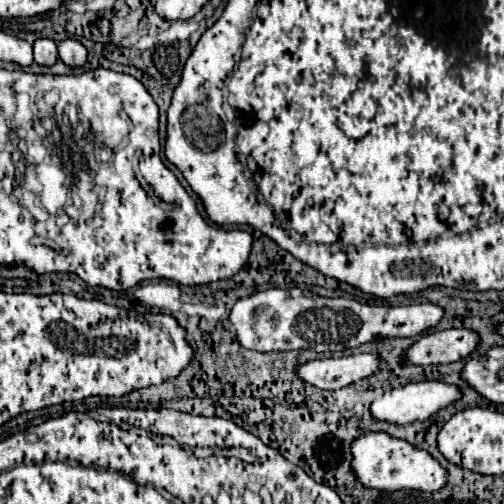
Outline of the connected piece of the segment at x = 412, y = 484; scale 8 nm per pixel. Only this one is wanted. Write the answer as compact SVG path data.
M373 432L367 436L361 436L351 444L353 452L353 470L359 478L359 482L367 488L415 488L415 490L427 490L435 492L443 488L447 480L447 470L425 450L419 450L411 446L405 440L391 438L389 434L383 432Z

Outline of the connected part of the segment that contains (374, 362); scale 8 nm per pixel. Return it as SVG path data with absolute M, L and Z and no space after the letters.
M351 354L343 358L313 360L299 366L299 376L321 390L339 390L373 376L381 366L379 354Z

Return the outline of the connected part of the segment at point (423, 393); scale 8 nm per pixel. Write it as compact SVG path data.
M425 380L425 382L415 382L415 384L407 384L407 386L385 392L385 396L373 400L369 412L375 420L403 426L403 424L423 422L423 420L431 418L435 412L447 408L449 404L453 404L457 400L461 400L461 390L455 384L447 384L441 380Z

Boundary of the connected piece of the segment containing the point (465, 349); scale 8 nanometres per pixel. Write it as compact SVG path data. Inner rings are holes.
M451 328L425 334L407 350L407 360L413 364L449 364L469 356L479 346L479 334L467 328Z

